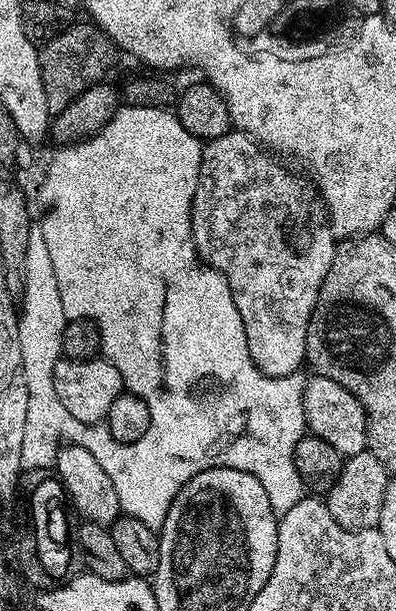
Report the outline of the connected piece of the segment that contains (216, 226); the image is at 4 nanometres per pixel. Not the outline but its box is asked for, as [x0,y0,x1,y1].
[191,130,338,376]

